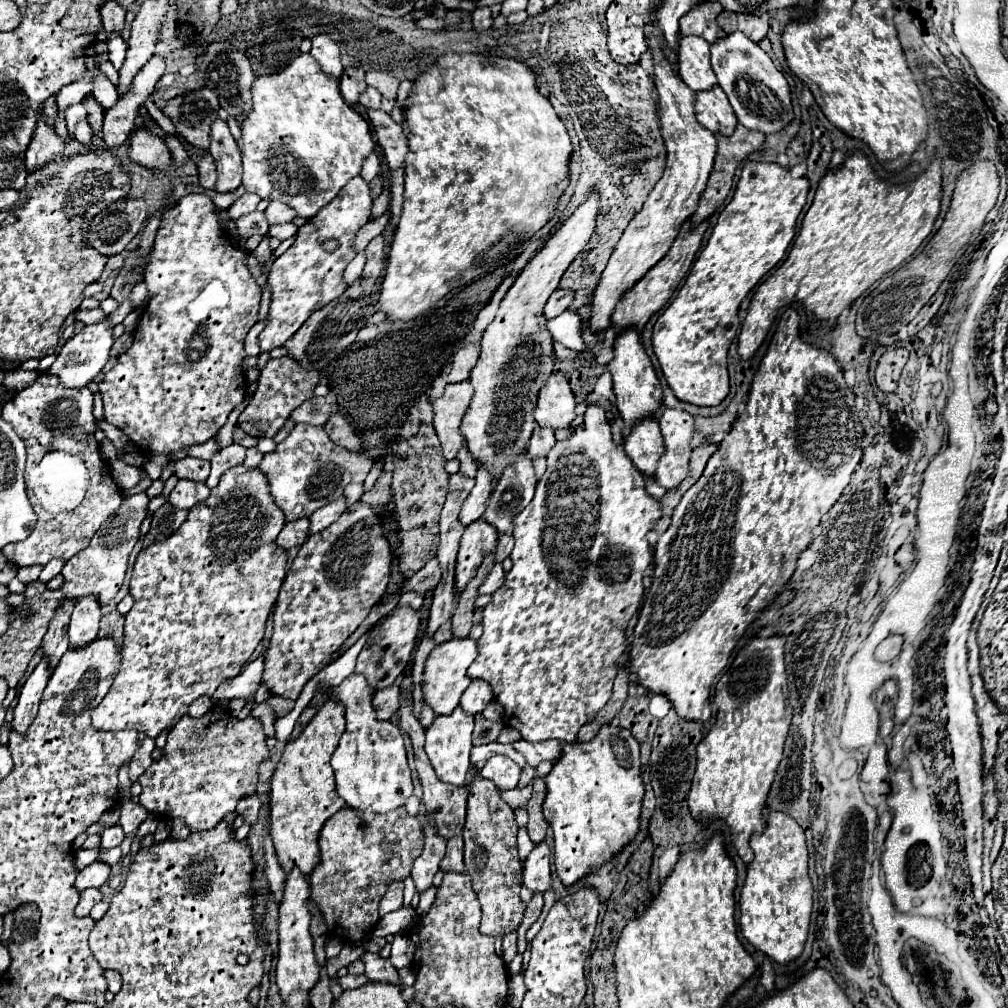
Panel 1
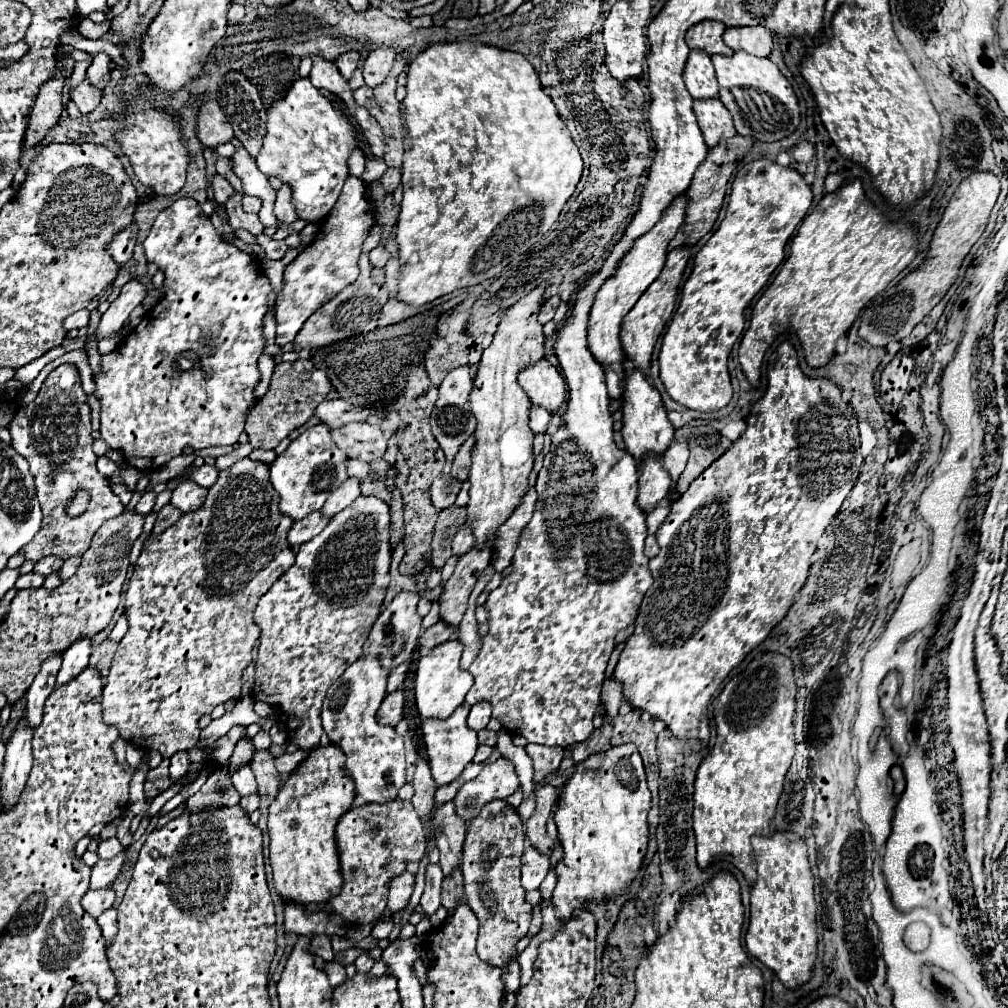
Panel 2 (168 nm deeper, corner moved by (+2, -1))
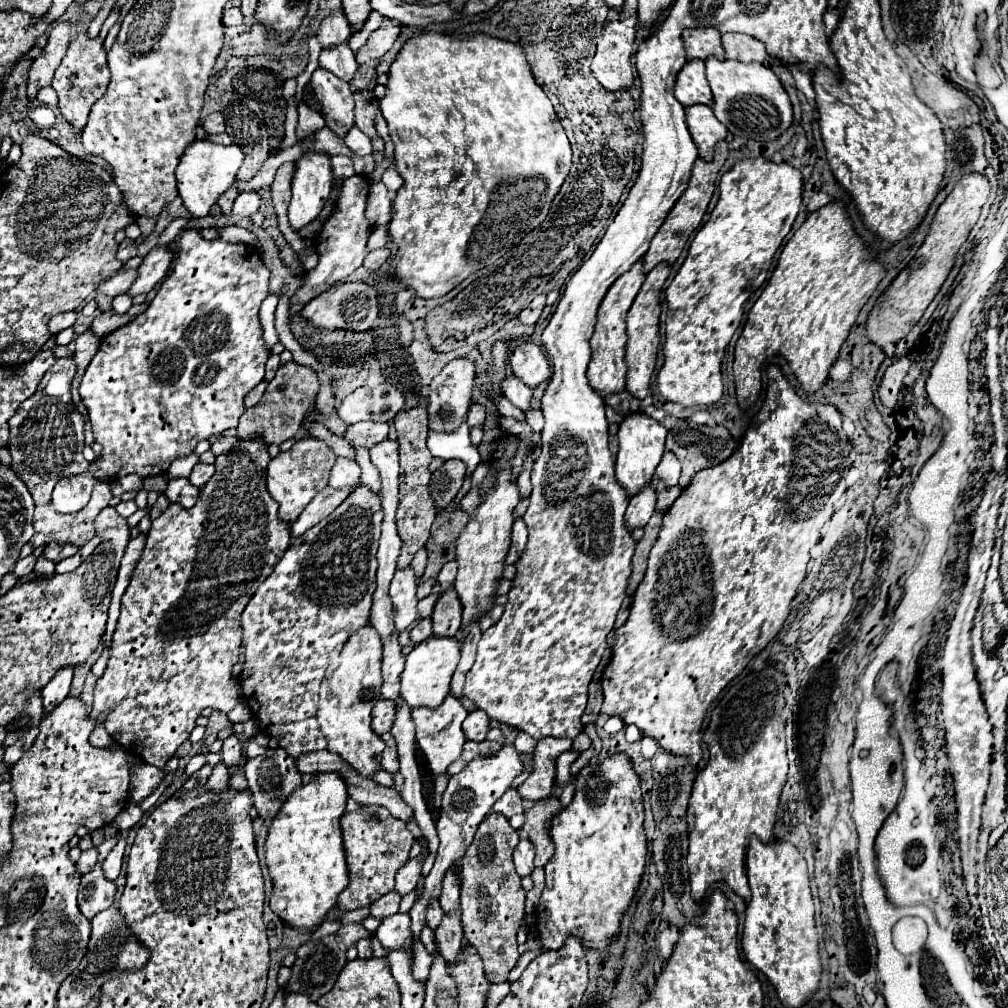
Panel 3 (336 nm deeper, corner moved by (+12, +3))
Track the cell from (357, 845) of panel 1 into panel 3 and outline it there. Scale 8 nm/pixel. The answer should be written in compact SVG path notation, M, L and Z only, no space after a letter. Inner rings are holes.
M378 805L346 811L340 823L342 823L346 861L350 871L350 885L340 893L338 909L350 911L350 909L368 907L370 903L378 901L382 895L394 889L394 875L408 861L414 837L404 821L394 819L388 809Z

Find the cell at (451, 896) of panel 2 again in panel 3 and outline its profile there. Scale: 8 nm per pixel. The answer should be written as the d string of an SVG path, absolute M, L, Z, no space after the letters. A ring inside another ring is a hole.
M444 915L442 925L436 931L436 945L446 963L456 963L456 955L460 955L460 947L462 947L460 917Z

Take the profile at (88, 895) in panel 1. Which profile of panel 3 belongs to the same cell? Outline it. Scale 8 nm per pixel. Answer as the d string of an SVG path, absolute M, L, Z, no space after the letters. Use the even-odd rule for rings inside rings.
M118 835L112 839L106 839L102 845L98 845L96 867L90 873L82 875L82 881L78 887L78 905L80 905L80 911L86 919L92 919L98 911L108 909L114 903L116 883L106 879L106 875L102 873L102 861L112 851L116 841L118 841Z

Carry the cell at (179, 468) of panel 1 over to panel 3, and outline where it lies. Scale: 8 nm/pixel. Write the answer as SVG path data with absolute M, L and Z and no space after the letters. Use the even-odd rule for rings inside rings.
M198 463L194 469L192 469L192 475L190 475L190 481L196 485L196 487L204 487L208 483L208 479L214 475L214 465L206 465L206 463Z

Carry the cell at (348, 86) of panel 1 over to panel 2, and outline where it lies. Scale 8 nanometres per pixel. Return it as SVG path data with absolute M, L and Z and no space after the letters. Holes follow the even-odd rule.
M348 51L348 53L340 55L334 63L336 63L336 67L340 69L342 77L344 77L344 79L350 79L352 73L356 71L356 67L358 67L358 61L360 61L360 55L358 55L356 51Z

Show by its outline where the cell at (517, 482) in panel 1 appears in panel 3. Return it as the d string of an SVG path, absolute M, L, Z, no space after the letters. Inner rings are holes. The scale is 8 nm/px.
M518 519L518 521L514 521L514 529L512 529L512 545L510 545L510 553L506 557L508 565L514 565L520 559L520 555L526 547L526 541L528 541L526 523L524 523L524 519Z

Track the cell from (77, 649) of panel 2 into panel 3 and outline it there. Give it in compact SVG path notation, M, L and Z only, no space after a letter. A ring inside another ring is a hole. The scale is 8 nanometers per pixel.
M64 667L56 673L56 677L42 689L42 703L44 703L44 713L52 711L56 703L68 697L70 693L70 683L72 683L72 669Z

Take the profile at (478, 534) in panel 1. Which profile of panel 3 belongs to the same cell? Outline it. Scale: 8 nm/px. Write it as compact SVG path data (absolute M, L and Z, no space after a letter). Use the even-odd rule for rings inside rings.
M454 589L442 593L438 599L432 613L432 623L436 637L456 637L462 623L462 605Z

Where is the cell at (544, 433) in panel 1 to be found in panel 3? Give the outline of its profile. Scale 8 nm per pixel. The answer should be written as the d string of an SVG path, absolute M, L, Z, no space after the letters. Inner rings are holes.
M512 371L506 373L504 381L502 381L502 393L522 411L530 409L530 399L532 399L532 389L526 387L520 379L516 379L516 375L512 375Z

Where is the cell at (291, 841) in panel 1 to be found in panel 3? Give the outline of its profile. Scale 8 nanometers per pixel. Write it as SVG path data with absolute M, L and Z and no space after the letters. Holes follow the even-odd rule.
M316 773L310 777L310 783L298 787L282 805L280 815L272 821L268 837L266 837L266 865L274 883L270 909L290 927L312 933L326 919L328 911L332 911L338 903L340 891L348 887L348 867L342 845L340 817L346 811L346 785L338 773Z

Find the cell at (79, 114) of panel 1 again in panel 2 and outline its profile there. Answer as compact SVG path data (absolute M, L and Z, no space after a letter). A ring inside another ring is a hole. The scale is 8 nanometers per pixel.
M82 81L76 89L70 91L70 99L78 105L82 113L90 113L100 103L100 97L102 97L102 91L94 89L88 81Z

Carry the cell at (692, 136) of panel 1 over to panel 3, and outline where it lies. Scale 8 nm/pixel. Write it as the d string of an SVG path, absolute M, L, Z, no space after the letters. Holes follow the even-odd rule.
M638 261L626 275L616 279L616 283L608 289L608 295L604 297L604 301L602 301L602 305L598 309L596 331L594 331L592 339L590 339L592 359L590 359L590 365L588 365L588 383L602 397L624 391L624 381L626 381L624 353L626 353L626 339L628 339L626 337L626 313L628 313L634 297L638 295L644 279L646 279L646 275L642 271L642 261Z

